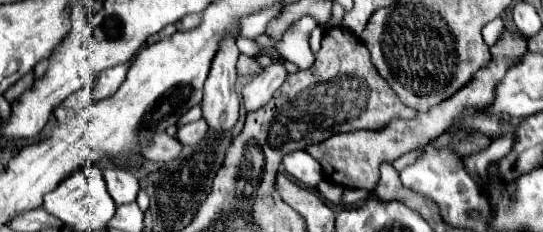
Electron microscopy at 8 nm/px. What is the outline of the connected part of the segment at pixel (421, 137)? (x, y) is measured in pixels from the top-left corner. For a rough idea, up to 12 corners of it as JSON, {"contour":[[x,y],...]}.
{"contour":[[506,31],[492,63],[452,99],[380,131],[310,145],[324,177],[372,191],[380,165],[442,135],[468,109],[490,109],[526,51]]}

